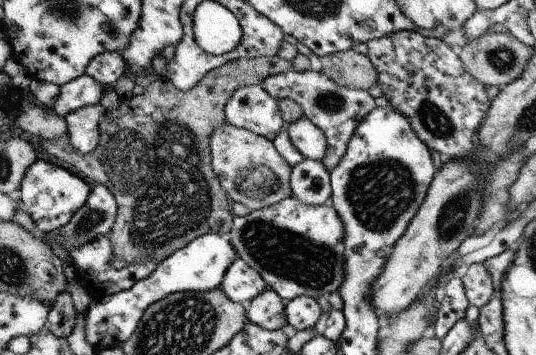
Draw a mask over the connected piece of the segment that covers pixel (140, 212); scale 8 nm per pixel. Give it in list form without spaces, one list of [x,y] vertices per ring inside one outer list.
[[[278,55],[239,58],[212,69],[192,90],[182,92],[168,79],[156,78],[145,87],[143,94],[121,97],[118,108],[105,110],[99,122],[99,143],[90,153],[82,154],[70,144],[67,136],[43,141],[42,150],[76,170],[80,176],[102,184],[116,199],[117,215],[108,240],[114,246],[114,258],[130,265],[145,261],[162,262],[172,252],[184,248],[199,236],[214,233],[228,236],[232,230],[231,201],[221,187],[211,165],[209,140],[212,132],[225,123],[225,106],[238,85],[259,85],[264,78],[292,70],[292,61]]]

